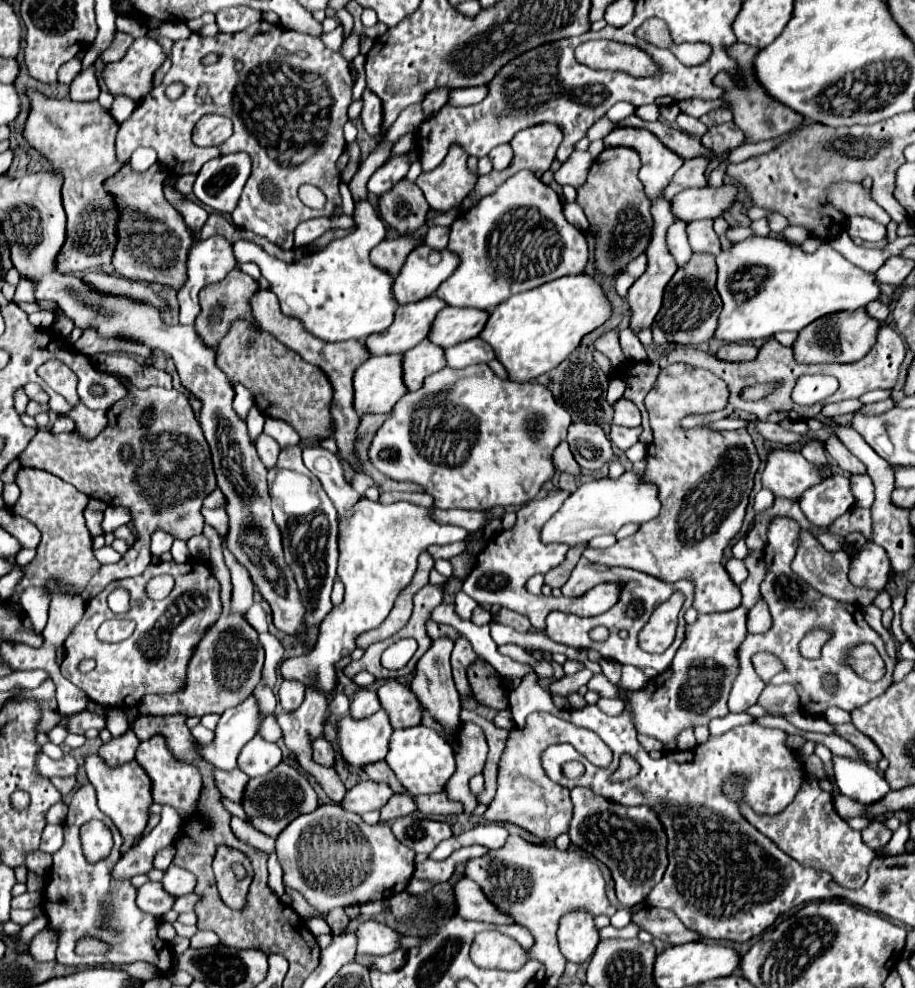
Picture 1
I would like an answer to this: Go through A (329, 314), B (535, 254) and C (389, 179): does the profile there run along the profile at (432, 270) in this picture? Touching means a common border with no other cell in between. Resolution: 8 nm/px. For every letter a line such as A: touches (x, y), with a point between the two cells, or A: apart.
A: touches (393, 292)
B: touches (453, 272)
C: apart

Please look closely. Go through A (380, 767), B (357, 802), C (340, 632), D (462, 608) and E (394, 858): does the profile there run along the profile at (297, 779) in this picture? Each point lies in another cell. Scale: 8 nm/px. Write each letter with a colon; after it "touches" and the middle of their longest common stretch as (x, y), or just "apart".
A: apart
B: apart
C: apart
D: apart
E: touches (295, 818)

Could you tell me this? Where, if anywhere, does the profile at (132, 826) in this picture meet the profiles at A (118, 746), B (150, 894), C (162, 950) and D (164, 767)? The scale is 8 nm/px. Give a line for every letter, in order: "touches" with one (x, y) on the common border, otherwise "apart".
A: touches (112, 766)
B: apart
C: touches (108, 816)
D: touches (147, 775)

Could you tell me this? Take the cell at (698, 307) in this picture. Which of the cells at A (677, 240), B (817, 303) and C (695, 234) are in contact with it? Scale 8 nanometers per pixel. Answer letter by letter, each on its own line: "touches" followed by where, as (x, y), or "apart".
A: touches (687, 262)
B: touches (720, 298)
C: touches (705, 252)

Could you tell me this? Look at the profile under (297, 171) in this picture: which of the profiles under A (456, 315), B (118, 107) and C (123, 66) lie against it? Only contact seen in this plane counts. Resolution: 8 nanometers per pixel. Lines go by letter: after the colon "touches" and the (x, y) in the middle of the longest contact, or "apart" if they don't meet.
A: apart
B: touches (130, 115)
C: touches (145, 96)

